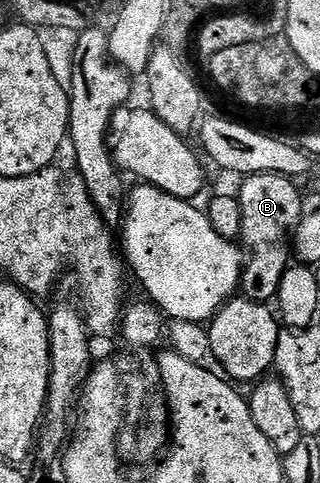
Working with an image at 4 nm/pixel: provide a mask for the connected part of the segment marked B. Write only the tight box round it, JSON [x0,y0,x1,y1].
[236,173,304,304]

